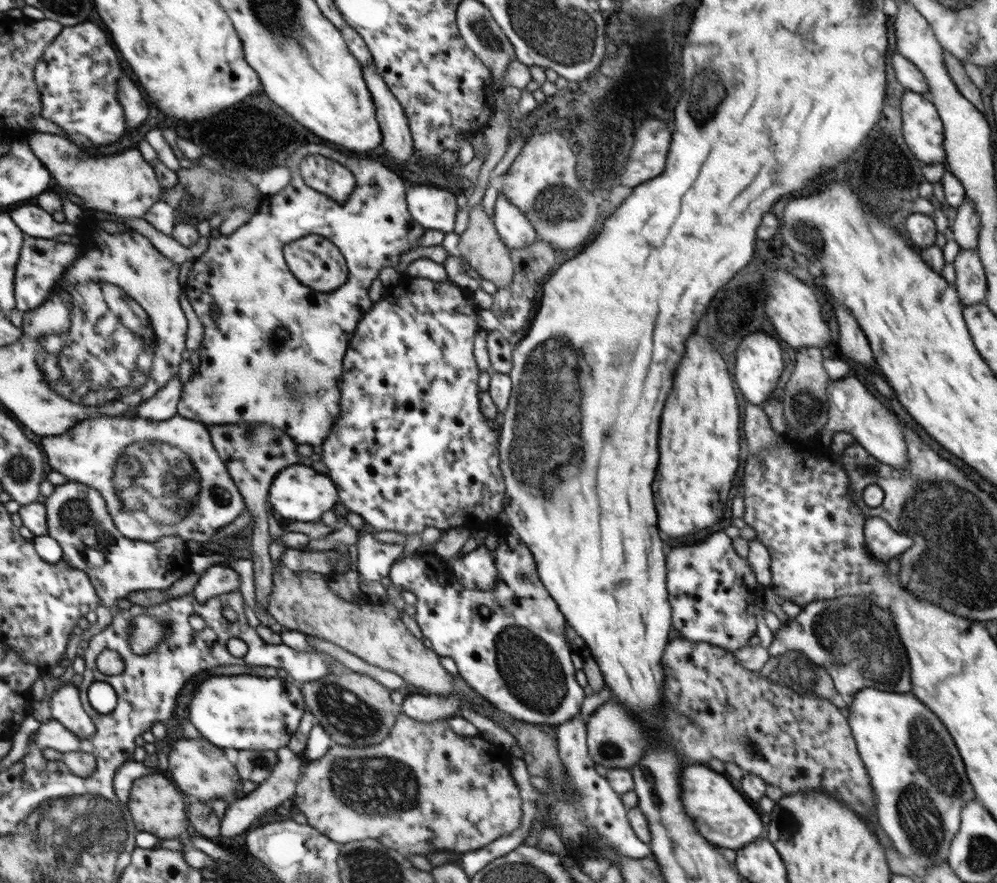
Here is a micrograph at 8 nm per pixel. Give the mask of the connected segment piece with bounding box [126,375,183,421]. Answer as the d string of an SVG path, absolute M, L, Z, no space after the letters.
M178 375L168 382L164 388L158 390L158 393L154 394L153 398L144 401L134 413L126 413L126 418L140 417L147 419L154 418L155 421L168 420L177 415L177 405L182 391L183 384Z

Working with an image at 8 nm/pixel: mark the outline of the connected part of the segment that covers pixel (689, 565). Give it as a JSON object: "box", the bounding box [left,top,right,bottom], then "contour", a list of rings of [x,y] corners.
{"box":[666,530,765,652],"contour":[[[724,530],[716,531],[694,545],[674,547],[666,555],[671,621],[679,636],[694,642],[709,642],[732,652],[748,645],[748,640],[756,634],[756,607],[763,602],[765,587],[758,583],[748,559],[736,552],[733,540]]]}

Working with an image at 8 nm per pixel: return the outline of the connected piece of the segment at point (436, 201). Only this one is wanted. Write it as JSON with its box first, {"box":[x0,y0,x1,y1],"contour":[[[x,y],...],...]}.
{"box":[406,184,460,231],"contour":[[[412,184],[406,191],[406,202],[410,216],[425,229],[454,231],[454,219],[460,208],[450,190]]]}

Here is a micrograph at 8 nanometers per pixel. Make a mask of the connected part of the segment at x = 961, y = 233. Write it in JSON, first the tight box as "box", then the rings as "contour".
{"box":[952,198,981,250],"contour":[[[965,198],[956,208],[952,232],[956,242],[964,250],[976,250],[979,245],[981,222],[977,214],[975,204],[968,198]]]}

